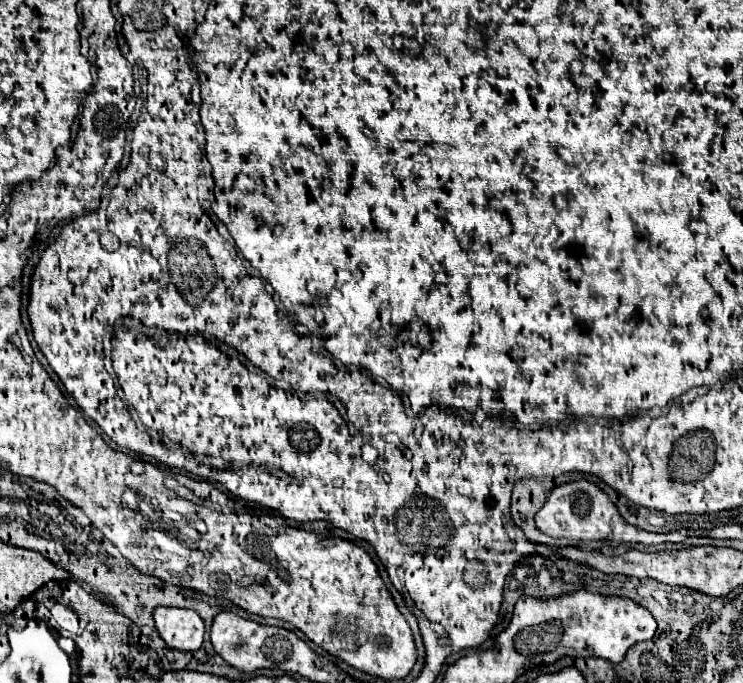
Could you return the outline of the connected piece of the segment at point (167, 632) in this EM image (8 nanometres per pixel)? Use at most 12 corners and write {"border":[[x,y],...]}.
{"border":[[186,608],[154,610],[169,647],[198,650],[204,620]]}

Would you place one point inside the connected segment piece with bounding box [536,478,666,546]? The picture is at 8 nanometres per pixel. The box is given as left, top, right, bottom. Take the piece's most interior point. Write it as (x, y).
(581, 510)

